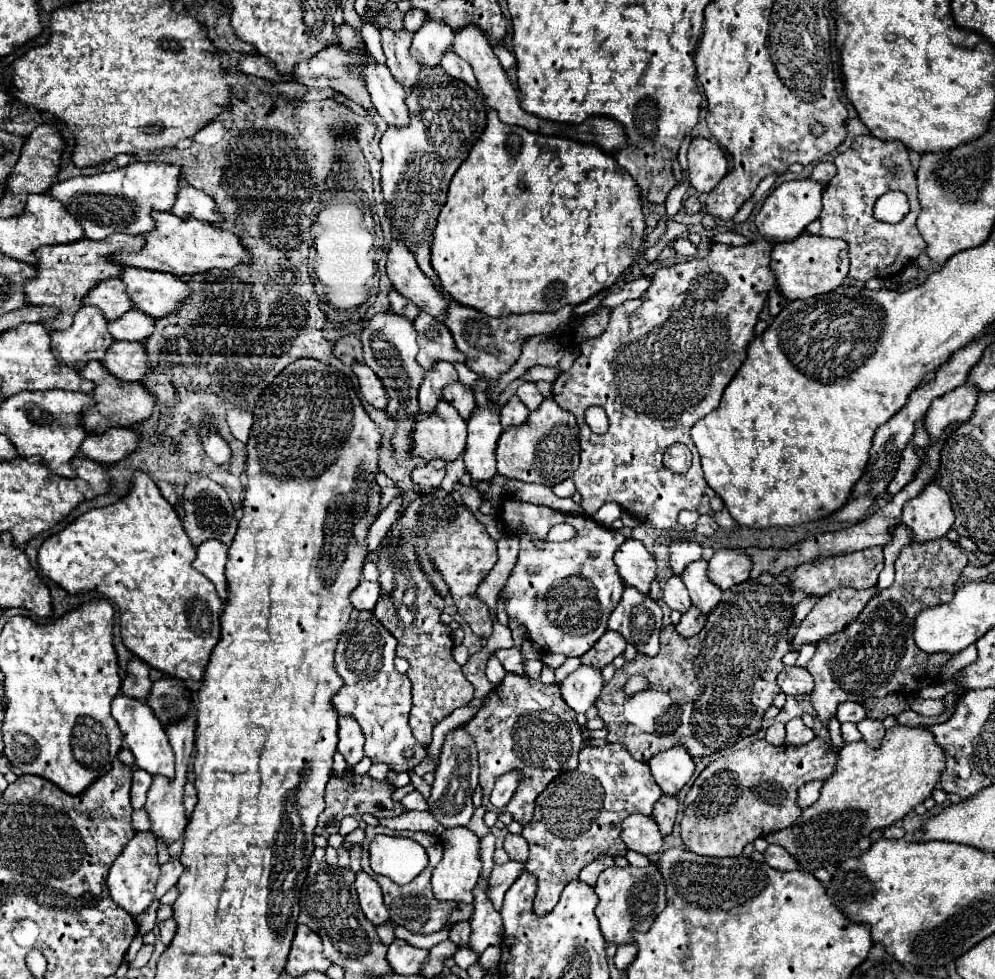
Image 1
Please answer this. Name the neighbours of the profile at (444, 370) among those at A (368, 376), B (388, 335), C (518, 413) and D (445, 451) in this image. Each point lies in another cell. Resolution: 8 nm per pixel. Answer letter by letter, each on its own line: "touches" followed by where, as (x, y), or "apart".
A: apart
B: touches (418, 392)
C: apart
D: touches (435, 408)

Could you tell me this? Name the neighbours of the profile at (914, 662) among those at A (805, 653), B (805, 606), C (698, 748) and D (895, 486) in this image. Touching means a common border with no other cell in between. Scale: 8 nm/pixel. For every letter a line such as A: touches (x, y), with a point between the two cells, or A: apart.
A: touches (812, 656)
B: apart
C: apart
D: apart

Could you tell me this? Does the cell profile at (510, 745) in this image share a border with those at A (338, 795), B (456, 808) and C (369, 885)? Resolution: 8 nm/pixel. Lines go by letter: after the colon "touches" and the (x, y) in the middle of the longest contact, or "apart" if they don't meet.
A: apart
B: touches (477, 752)
C: apart

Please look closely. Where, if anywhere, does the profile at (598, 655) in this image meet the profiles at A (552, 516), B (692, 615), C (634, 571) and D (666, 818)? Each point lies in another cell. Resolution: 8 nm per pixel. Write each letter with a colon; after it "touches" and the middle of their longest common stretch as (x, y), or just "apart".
A: touches (594, 644)
B: apart
C: apart
D: apart

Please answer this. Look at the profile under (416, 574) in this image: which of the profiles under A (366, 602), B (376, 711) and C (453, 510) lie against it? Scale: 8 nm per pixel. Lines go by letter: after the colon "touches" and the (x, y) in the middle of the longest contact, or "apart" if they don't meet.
A: touches (380, 594)
B: touches (409, 714)
C: touches (398, 541)

